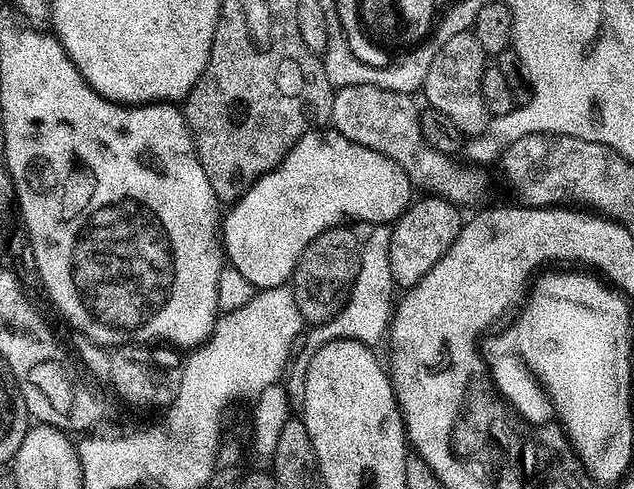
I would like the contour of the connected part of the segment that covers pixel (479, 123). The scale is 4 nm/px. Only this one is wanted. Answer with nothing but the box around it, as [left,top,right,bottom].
[422,32,490,139]

